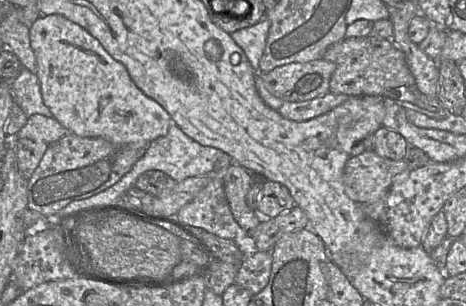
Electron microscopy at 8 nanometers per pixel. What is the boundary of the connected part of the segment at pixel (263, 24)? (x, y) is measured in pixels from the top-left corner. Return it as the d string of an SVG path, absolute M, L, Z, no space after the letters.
M264 17L253 26L231 33L231 37L244 51L257 75L264 73L259 67L259 62L264 53L270 25L269 19Z

